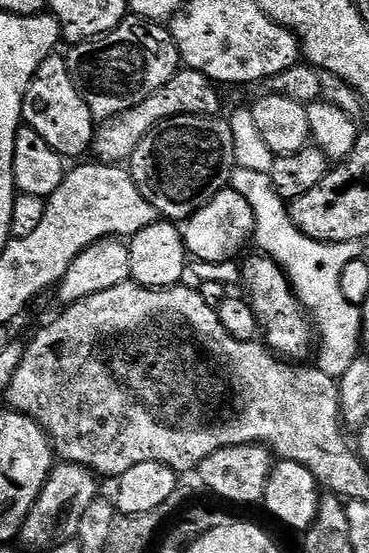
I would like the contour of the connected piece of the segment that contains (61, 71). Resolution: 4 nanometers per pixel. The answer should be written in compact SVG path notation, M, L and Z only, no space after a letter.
M52 55L44 59L44 63L40 63L22 100L22 120L64 159L82 159L85 158L82 157L85 153L91 152L96 119L90 113L88 103L84 103L78 88L72 83L72 75L68 75L65 56Z

